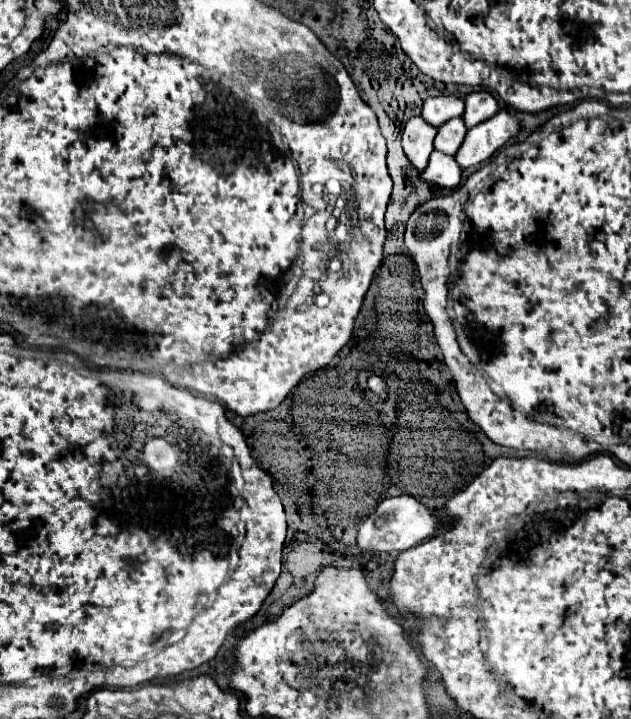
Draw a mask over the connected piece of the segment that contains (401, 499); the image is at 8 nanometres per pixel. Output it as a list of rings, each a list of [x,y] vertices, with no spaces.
[[[399,495],[383,499],[375,513],[371,513],[357,531],[357,547],[361,551],[407,551],[419,541],[433,535],[437,527],[437,517],[425,505],[421,505],[411,495]]]

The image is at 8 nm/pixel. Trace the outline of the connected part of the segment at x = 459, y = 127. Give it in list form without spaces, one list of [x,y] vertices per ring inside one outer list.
[[[455,117],[451,121],[447,121],[447,125],[441,125],[437,129],[437,135],[435,135],[435,141],[433,141],[433,147],[441,153],[447,153],[447,155],[455,155],[459,145],[463,143],[463,137],[465,137],[467,129],[463,125],[463,119],[461,117]]]

